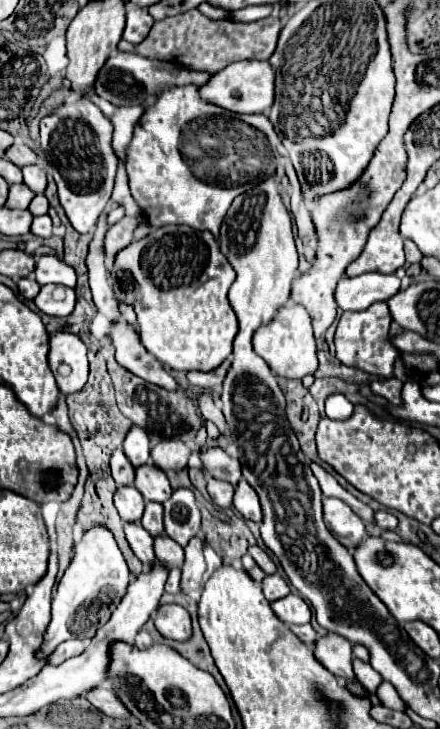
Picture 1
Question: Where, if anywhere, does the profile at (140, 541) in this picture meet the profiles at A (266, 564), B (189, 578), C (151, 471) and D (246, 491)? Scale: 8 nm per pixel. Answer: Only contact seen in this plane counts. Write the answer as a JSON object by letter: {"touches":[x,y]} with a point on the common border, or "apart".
{"A":"apart","B":"apart","C":"apart","D":"apart"}

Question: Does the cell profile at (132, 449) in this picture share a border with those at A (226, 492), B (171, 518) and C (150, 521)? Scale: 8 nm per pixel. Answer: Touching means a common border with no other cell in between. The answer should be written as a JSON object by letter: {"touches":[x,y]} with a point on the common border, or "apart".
{"A":"apart","B":"apart","C":"apart"}

